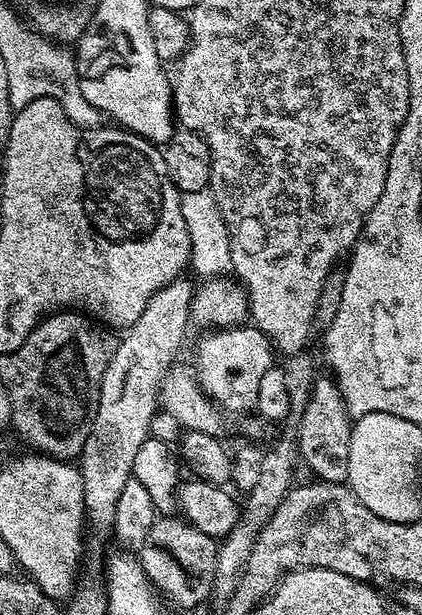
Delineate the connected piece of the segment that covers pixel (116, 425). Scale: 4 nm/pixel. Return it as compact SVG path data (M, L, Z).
M182 277L171 281L151 301L147 309L143 309L139 321L131 325L124 332L125 335L114 346L113 356L103 373L99 405L95 413L95 421L91 425L91 433L87 433L87 441L83 445L79 456L79 470L83 481L83 497L85 498L85 522L88 527L87 547L93 551L101 550L105 545L105 538L110 538L113 522L115 521L115 505L119 505L119 493L123 493L123 485L133 478L135 453L143 446L143 441L150 438L149 426L151 417L159 410L159 396L161 383L174 363L178 362L181 346L185 343L185 334L191 328L189 310L193 304L195 283L189 277Z

